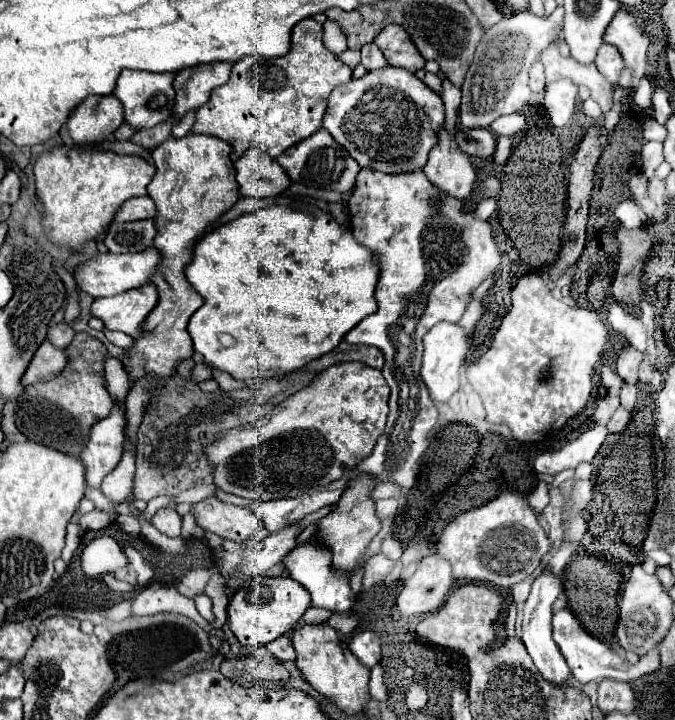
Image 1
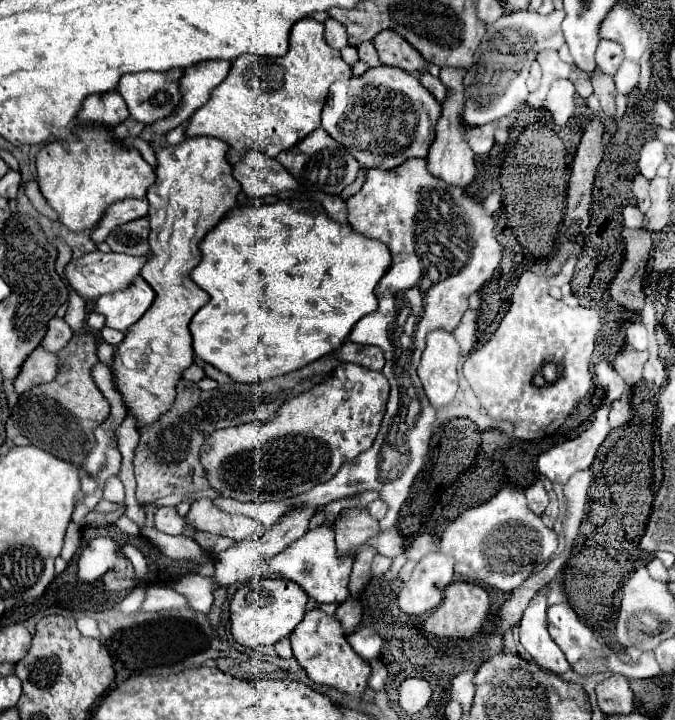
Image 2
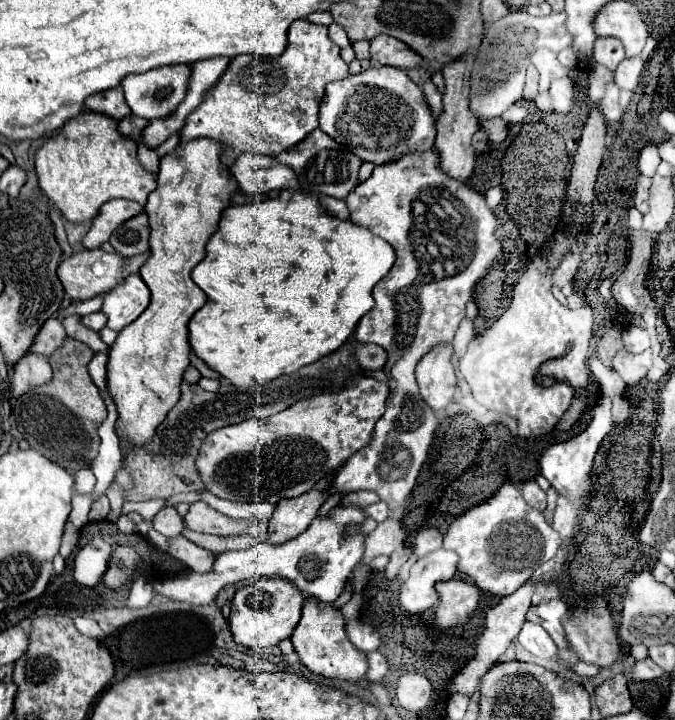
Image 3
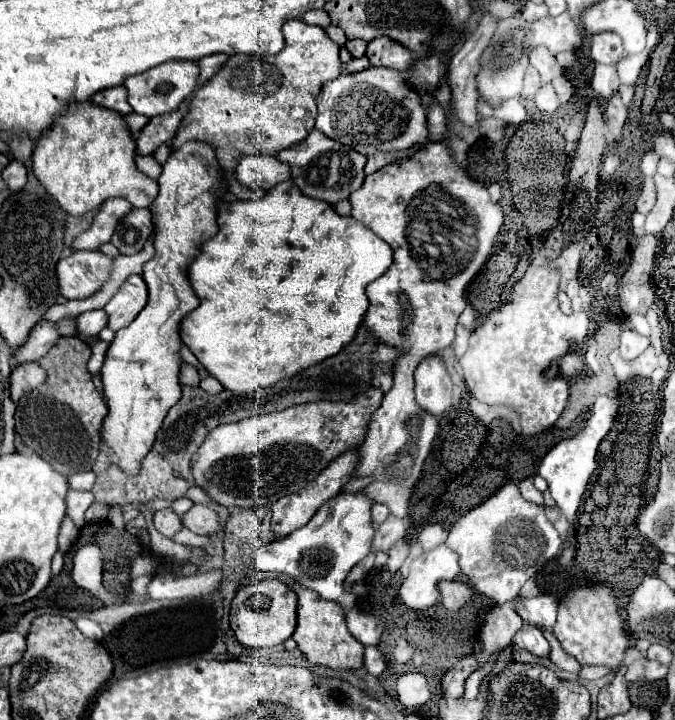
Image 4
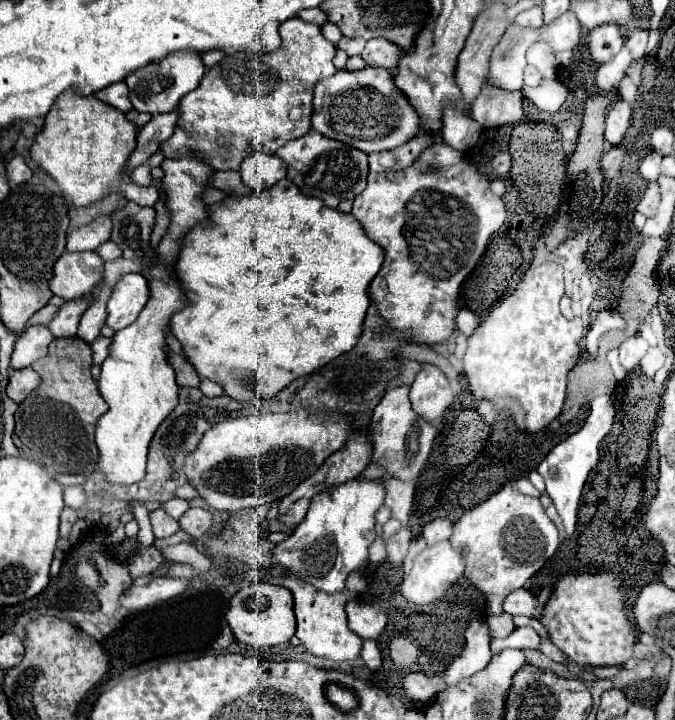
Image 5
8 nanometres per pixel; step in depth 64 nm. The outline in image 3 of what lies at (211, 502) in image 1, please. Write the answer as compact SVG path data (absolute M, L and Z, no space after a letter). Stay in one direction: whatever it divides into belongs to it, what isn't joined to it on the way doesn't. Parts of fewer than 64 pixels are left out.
M194 502L184 516L186 528L194 532L204 532L204 534L216 534L216 536L232 536L232 534L244 534L248 524L244 520L232 520L214 508L210 508L204 502Z

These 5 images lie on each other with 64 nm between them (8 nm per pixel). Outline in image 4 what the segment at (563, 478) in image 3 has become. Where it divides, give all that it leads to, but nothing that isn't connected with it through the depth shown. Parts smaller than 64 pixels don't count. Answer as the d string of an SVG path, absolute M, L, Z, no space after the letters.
M600 396L596 398L594 406L592 406L592 416L590 420L586 422L584 430L578 432L576 436L572 436L570 440L562 440L558 442L546 456L544 460L540 462L540 468L538 468L538 474L548 482L548 490L552 494L552 498L556 500L556 506L560 508L560 512L566 516L566 520L572 524L574 522L574 516L576 516L576 510L580 506L580 498L586 490L586 484L588 484L588 478L590 474L594 472L594 468L598 466L596 462L596 456L598 456L598 446L602 442L602 438L610 432L612 428L612 422L614 422L614 416L616 416L616 410L614 410L614 404L608 396Z

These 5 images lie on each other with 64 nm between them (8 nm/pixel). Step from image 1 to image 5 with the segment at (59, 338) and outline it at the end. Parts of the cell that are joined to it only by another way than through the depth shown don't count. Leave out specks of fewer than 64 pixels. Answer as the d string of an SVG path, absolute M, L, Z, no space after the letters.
M30 326L16 342L12 358L10 358L10 368L28 368L32 366L38 358L48 354L48 346L54 340L50 334L48 326Z

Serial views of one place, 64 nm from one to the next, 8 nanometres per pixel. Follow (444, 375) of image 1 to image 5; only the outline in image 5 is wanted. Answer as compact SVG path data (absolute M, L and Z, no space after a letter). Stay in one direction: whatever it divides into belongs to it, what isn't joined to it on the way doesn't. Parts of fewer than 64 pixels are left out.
M424 364L418 372L414 384L410 386L410 402L412 410L426 422L434 424L446 408L452 404L452 388L448 386L448 378L442 370L432 364Z

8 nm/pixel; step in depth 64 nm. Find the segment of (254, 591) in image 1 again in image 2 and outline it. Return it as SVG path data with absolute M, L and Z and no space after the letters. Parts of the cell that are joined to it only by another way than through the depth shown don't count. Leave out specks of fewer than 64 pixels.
M254 578L240 586L230 602L232 636L242 646L272 646L286 638L302 622L306 604L308 596L298 584L284 578Z

